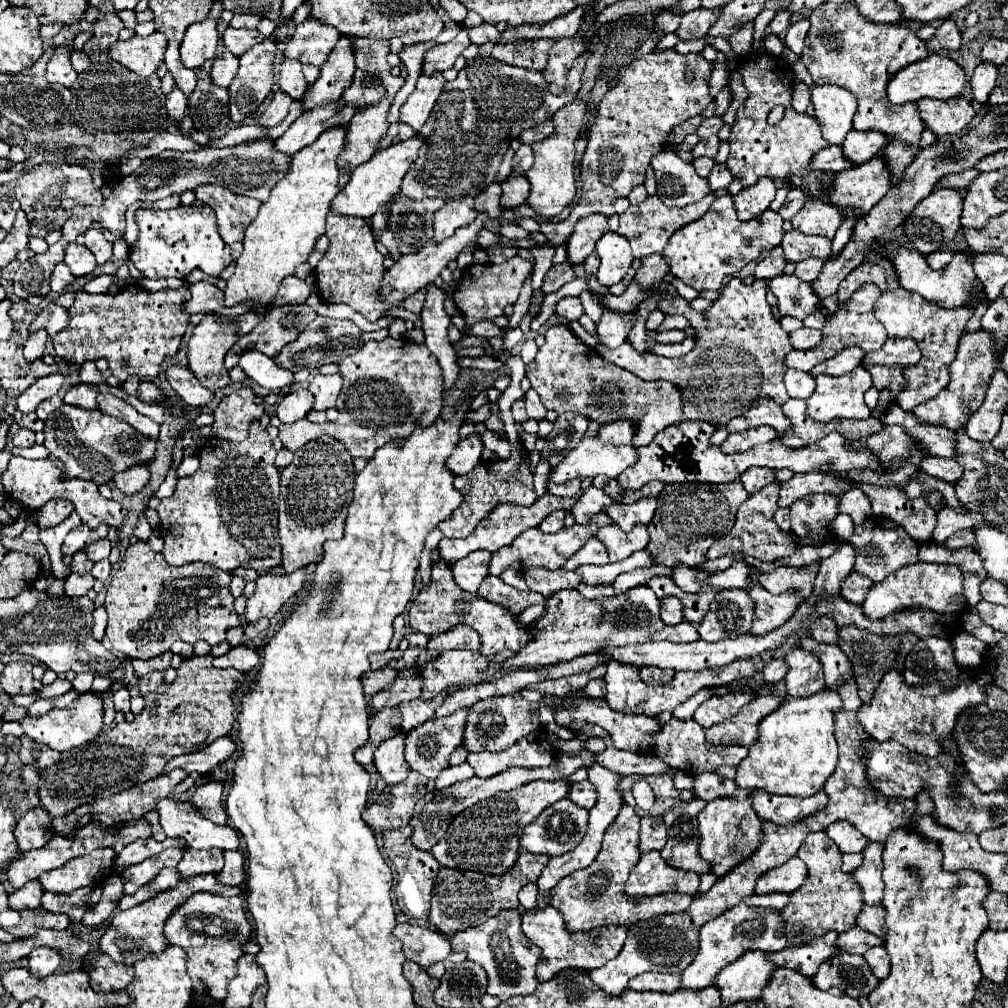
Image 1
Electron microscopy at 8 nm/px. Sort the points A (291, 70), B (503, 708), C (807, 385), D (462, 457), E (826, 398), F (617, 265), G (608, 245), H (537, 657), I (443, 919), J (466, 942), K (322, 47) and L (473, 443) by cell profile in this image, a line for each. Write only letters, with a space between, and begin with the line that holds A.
A
B
C
D L
E
F G
H
I
J
K

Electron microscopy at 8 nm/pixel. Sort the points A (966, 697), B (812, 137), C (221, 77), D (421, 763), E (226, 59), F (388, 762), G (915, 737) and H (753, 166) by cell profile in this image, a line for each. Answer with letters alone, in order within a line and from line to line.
A G
B H
C E
D
F

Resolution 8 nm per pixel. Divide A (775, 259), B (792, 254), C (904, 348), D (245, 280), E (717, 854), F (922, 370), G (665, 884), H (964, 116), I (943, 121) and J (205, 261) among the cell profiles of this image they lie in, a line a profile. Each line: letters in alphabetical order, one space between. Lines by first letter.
A
B
C
D
E
F
G
H I
J

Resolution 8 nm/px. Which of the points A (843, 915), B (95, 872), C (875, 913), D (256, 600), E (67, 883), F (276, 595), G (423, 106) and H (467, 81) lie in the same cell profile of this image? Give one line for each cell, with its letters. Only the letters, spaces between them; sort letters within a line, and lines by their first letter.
A
B E
C
D F
G
H

